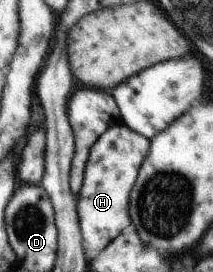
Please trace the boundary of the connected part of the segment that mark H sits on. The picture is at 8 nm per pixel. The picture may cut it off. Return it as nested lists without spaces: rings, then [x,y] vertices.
[[[117,122],[117,125],[109,126],[89,150],[85,179],[77,200],[82,245],[85,249],[103,251],[125,227],[129,227],[130,191],[139,175],[139,167],[149,153],[149,143],[150,139],[143,134],[132,130],[125,123]]]

